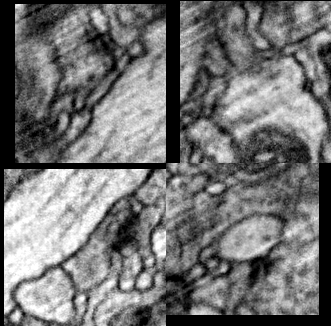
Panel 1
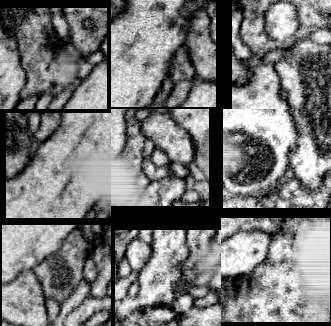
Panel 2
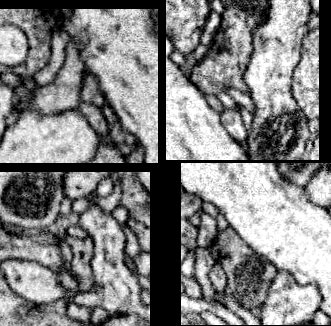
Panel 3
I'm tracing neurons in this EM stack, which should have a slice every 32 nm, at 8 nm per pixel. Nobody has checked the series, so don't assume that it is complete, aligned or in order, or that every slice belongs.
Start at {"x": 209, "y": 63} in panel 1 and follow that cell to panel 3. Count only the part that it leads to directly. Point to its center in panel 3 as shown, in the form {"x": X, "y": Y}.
{"x": 90, "y": 93}

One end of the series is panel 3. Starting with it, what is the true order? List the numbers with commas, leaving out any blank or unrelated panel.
3, 2, 1

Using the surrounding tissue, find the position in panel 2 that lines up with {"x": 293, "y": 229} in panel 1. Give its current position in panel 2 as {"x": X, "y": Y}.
{"x": 278, "y": 245}

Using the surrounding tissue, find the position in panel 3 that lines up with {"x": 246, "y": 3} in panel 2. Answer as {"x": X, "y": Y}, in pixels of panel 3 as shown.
{"x": 44, "y": 27}

